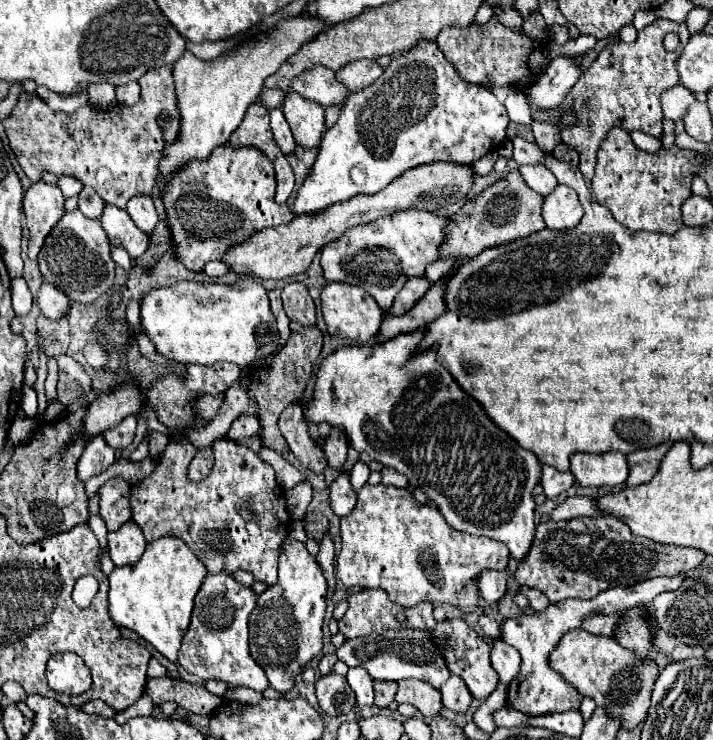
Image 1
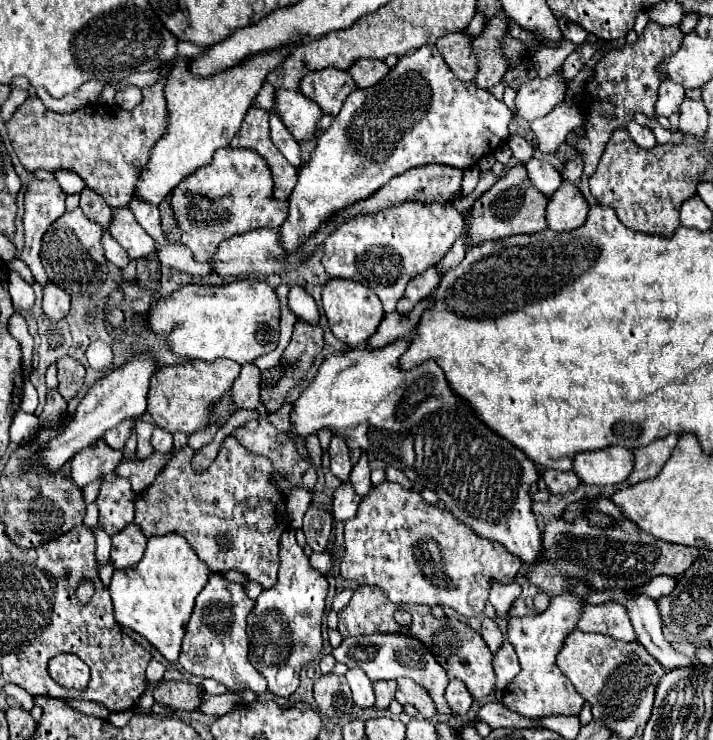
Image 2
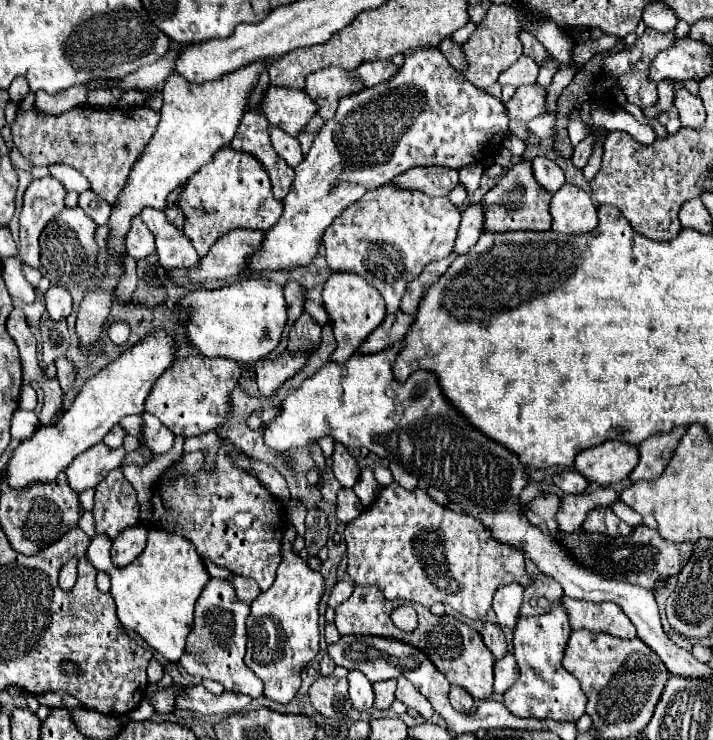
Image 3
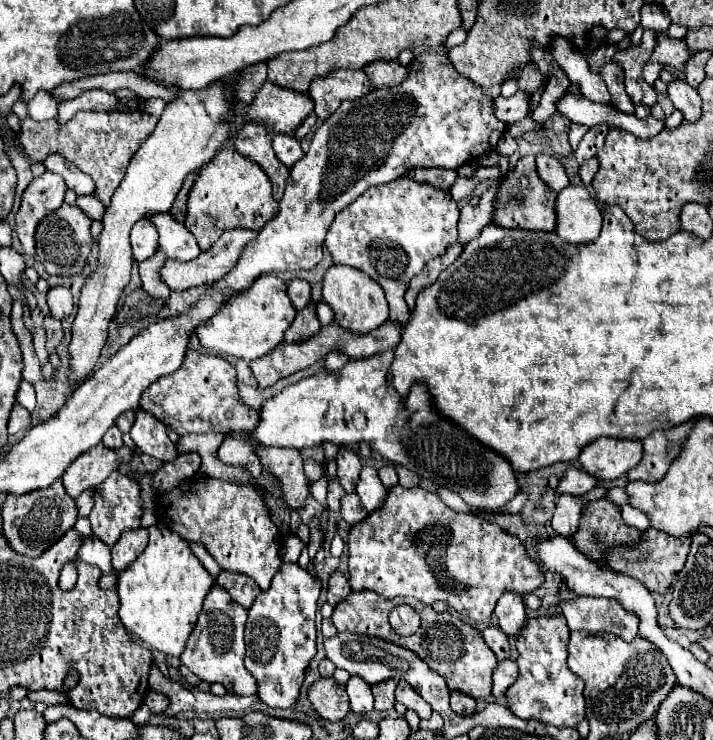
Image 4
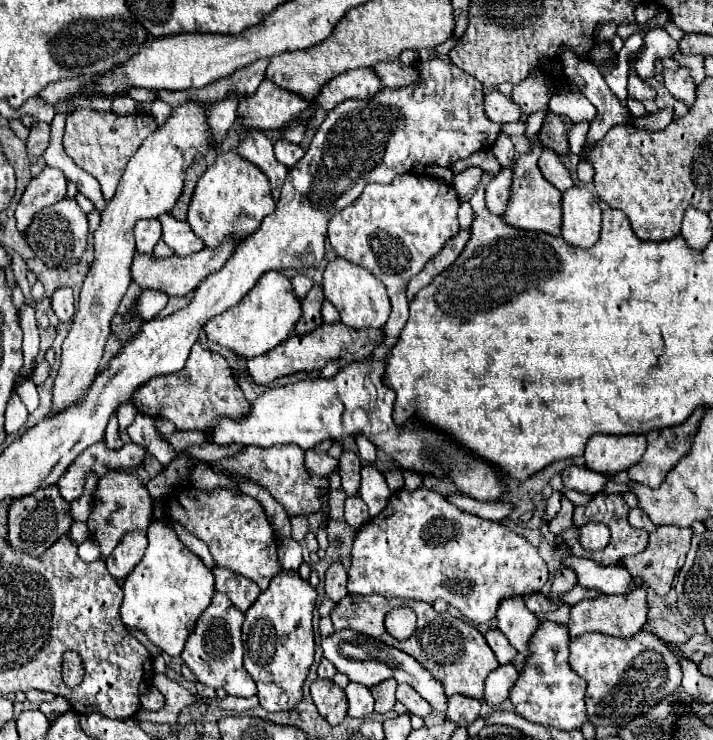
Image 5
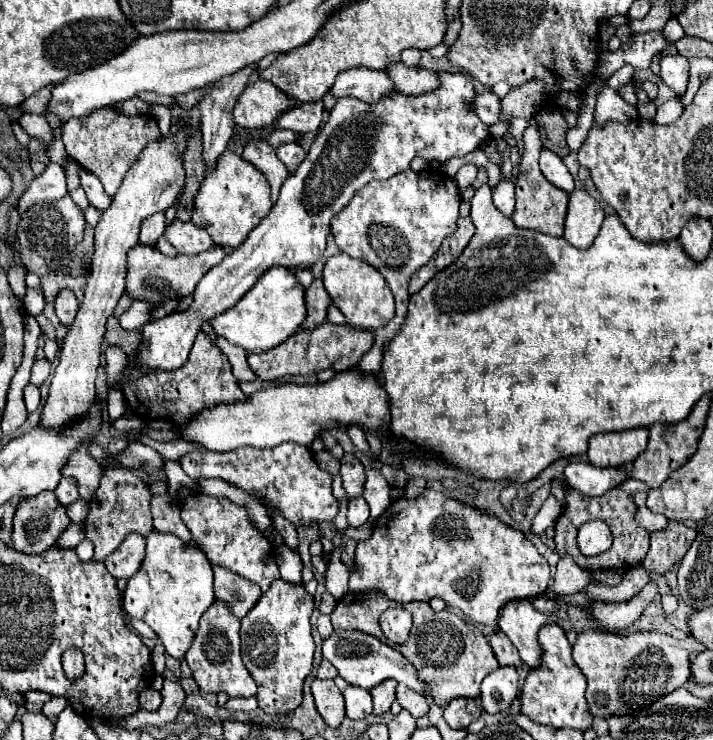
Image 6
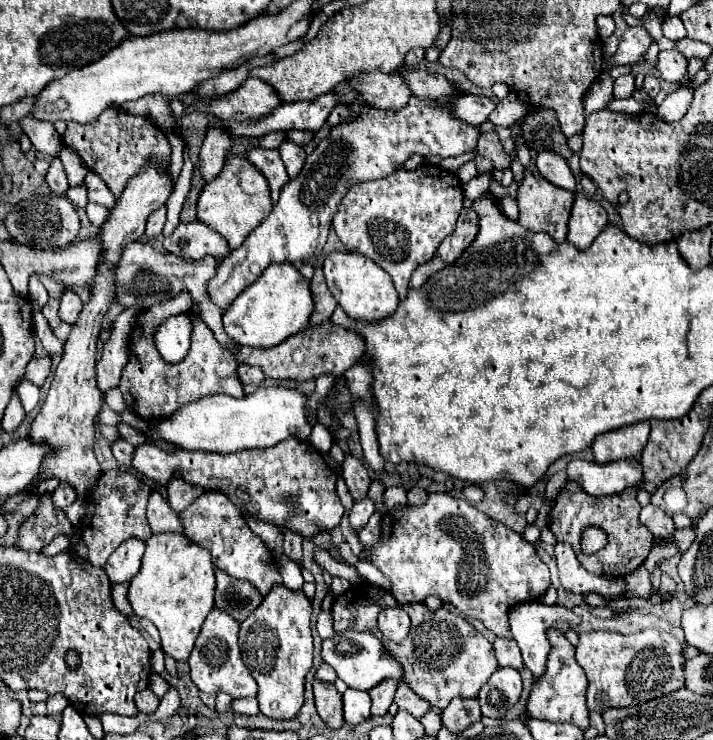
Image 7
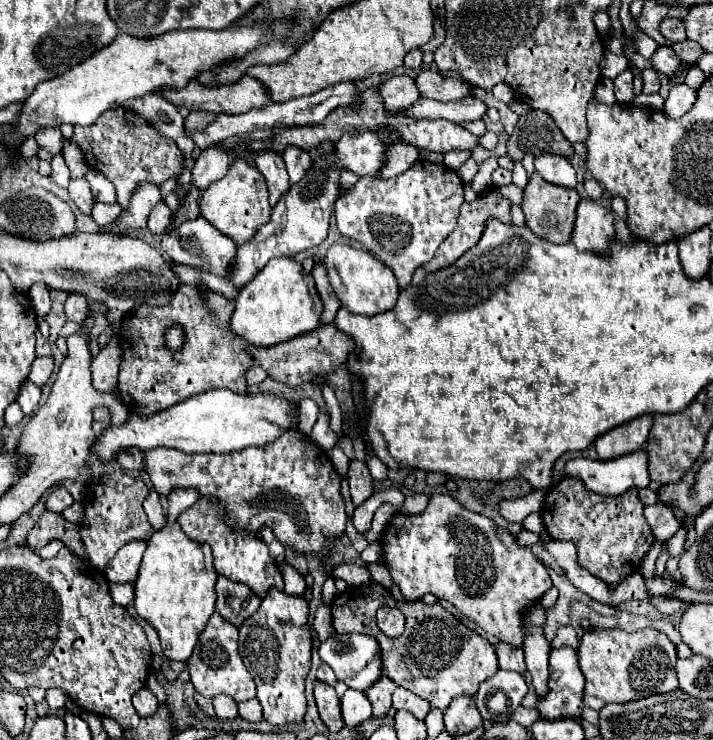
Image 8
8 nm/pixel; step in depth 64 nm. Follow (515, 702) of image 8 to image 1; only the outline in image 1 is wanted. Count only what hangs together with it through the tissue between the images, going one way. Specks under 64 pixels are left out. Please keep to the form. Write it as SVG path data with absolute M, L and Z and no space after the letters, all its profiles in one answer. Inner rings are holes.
M498 640L492 646L492 668L498 672L500 682L508 684L520 670L520 654L504 640Z

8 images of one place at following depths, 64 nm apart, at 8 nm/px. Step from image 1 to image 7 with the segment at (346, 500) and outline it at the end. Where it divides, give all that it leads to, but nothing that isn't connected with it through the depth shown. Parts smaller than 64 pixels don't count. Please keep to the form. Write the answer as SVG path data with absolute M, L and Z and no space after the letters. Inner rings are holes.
M368 498L354 502L354 508L350 510L350 524L352 524L352 528L354 528L354 530L364 528L364 524L368 524L370 516L374 514L374 510L376 510L376 508L374 508L372 500L368 500Z

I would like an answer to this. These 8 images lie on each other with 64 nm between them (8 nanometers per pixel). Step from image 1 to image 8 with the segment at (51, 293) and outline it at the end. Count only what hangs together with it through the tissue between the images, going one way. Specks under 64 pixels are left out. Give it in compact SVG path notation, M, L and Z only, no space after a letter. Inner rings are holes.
M72 292L64 304L64 310L66 310L66 316L70 322L76 322L76 324L82 324L84 318L88 316L90 308L88 308L88 302L82 294L76 294Z

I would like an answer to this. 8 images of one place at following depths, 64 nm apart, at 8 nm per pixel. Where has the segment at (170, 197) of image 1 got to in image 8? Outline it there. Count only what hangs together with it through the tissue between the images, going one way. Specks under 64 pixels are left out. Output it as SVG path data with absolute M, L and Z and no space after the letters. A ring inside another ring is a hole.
M238 158L228 168L228 174L222 180L210 184L208 190L202 192L200 214L214 228L218 228L224 236L232 238L236 244L248 242L252 238L252 234L256 234L256 228L260 228L264 222L268 222L268 216L272 214L272 208L268 204L268 190L266 190L264 176L260 176L256 166Z

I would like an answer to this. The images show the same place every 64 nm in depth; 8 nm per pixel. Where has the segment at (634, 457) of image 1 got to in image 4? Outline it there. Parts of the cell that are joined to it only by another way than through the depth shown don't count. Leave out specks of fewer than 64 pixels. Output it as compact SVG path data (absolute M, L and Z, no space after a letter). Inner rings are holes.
M692 420L688 424L680 424L676 428L668 428L668 430L660 430L660 432L648 434L642 440L642 444L644 444L644 456L642 456L640 464L628 472L628 480L642 480L642 482L658 482L658 480L662 480L666 476L670 464L674 462L674 458L680 454L680 448L684 446L684 440L688 438L688 432L692 430L694 422L696 420Z

